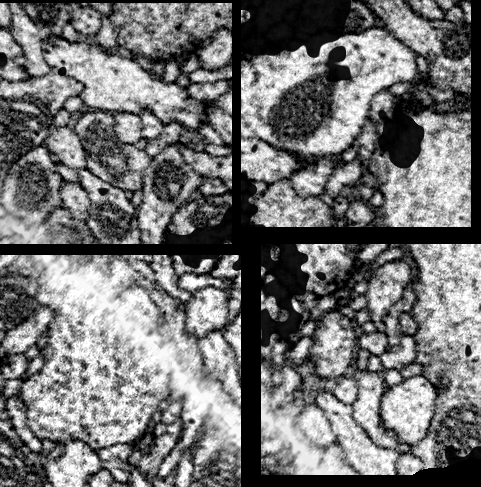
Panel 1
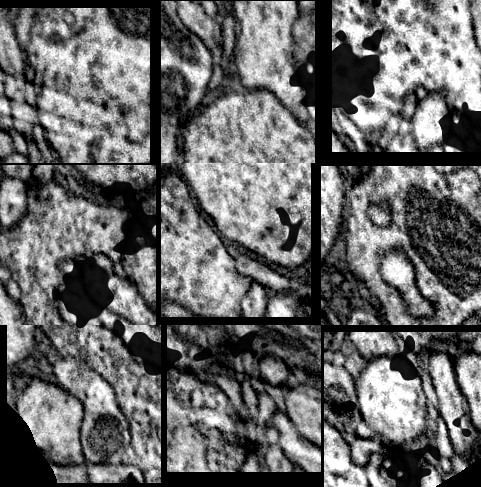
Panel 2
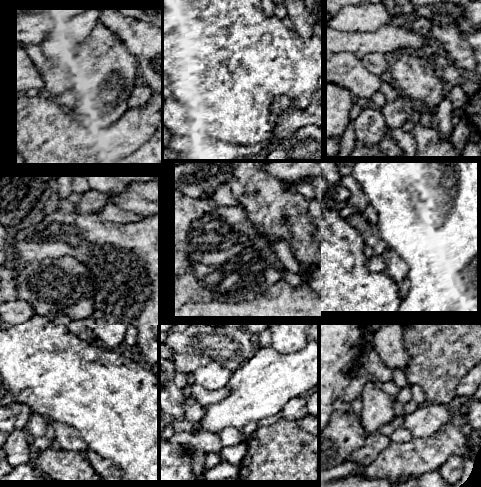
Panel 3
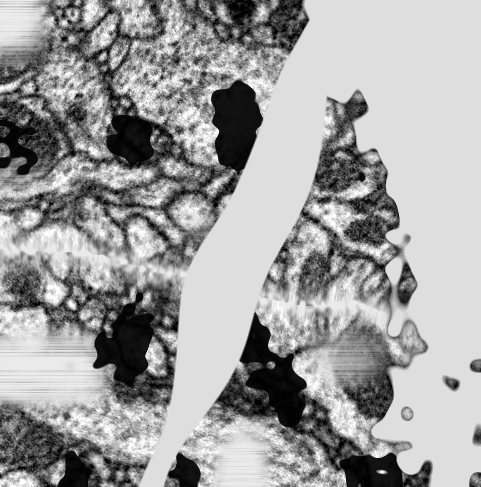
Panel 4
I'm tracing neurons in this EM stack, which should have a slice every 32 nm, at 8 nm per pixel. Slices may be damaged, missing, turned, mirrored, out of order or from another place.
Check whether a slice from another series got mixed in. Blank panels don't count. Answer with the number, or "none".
2

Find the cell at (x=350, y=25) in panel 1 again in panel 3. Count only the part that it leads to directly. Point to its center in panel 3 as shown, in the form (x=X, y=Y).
(x=343, y=435)

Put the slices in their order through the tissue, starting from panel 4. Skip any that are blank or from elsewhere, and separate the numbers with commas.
4, 3, 1

